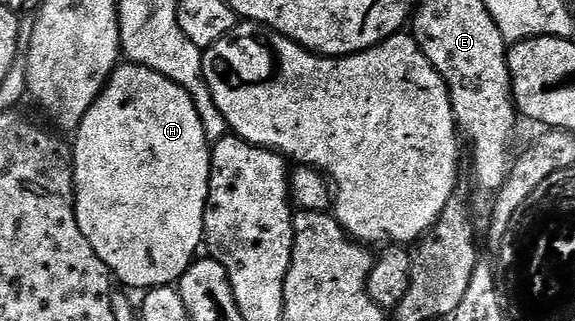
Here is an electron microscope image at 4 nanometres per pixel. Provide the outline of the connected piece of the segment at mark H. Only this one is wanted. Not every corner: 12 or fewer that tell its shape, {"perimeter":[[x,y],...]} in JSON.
{"perimeter":[[118,65],[75,131],[77,219],[130,291],[205,236],[195,100]]}

